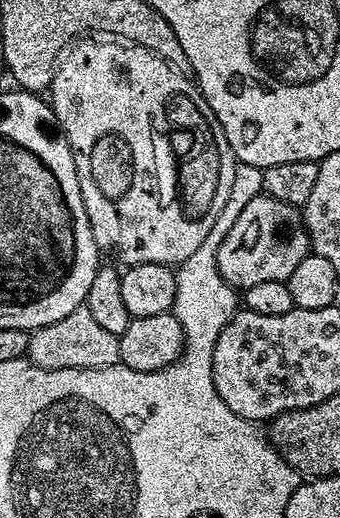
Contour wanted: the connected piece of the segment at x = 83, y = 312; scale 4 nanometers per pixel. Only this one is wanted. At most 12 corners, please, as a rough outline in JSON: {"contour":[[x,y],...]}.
{"contour":[[85,304],[31,331],[38,368],[121,365],[120,335]]}

